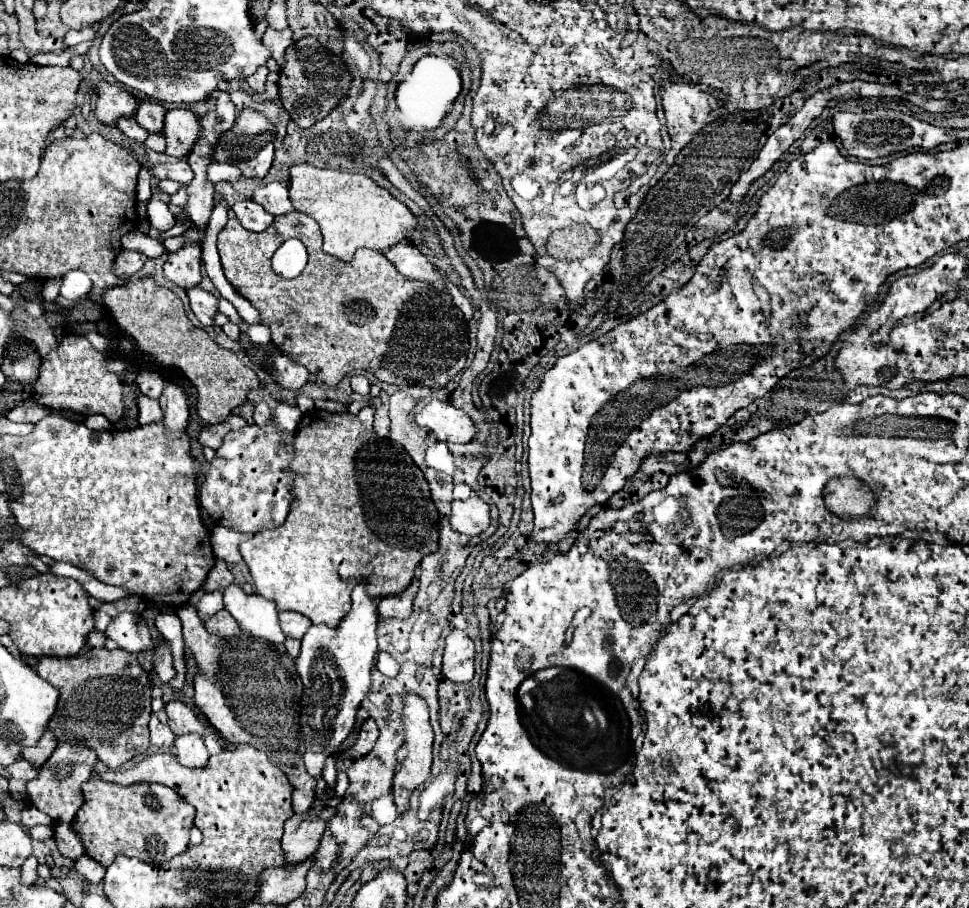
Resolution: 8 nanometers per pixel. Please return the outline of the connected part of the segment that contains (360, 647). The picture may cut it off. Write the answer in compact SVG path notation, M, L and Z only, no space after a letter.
M362 581L352 593L352 609L344 615L338 627L312 625L302 637L302 649L296 659L298 675L304 685L300 725L306 743L304 765L316 779L322 777L324 759L332 755L354 729L360 703L370 691L370 669L374 667L378 651L376 607L378 601L368 595L368 581Z

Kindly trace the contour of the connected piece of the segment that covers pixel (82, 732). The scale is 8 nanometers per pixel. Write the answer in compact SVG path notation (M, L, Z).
M88 649L74 657L42 657L38 675L60 691L58 707L48 723L58 743L84 745L96 751L98 759L116 769L148 749L148 721L152 715L152 685L148 673L134 653L124 649Z

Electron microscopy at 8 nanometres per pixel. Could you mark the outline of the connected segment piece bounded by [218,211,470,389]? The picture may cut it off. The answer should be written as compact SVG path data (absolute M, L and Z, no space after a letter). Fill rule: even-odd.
M290 211L286 215L278 215L274 217L272 225L266 229L266 231L260 231L260 233L250 233L246 231L238 219L228 219L226 227L220 231L218 235L218 253L220 253L220 261L222 261L222 267L224 267L224 273L226 273L226 279L232 283L232 287L252 303L252 307L256 307L256 311L260 313L260 323L270 327L272 331L272 343L274 347L282 353L282 355L288 355L290 361L298 363L298 365L304 365L312 375L318 375L318 379L326 385L338 385L342 381L344 375L356 371L356 369L366 369L366 371L372 371L372 375L382 381L382 383L394 383L394 385L414 385L414 383L420 383L420 385L426 385L426 387L434 387L434 389L440 389L444 387L448 381L452 381L466 365L466 357L468 357L468 349L470 349L470 343L468 343L468 325L466 325L466 319L464 315L458 311L458 307L452 303L450 295L444 293L444 291L438 291L434 289L430 283L424 283L424 281L410 281L410 279L404 279L390 263L388 259L384 259L384 255L380 251L372 251L372 249L358 249L356 251L356 257L354 257L354 263L346 263L346 261L340 261L340 259L334 259L330 255L326 255L322 251L322 235L320 235L320 229L316 225L316 221L300 211ZM290 237L298 237L306 249L308 249L308 265L306 269L296 277L296 279L282 279L278 277L272 267L270 267L270 259L274 255L274 251Z

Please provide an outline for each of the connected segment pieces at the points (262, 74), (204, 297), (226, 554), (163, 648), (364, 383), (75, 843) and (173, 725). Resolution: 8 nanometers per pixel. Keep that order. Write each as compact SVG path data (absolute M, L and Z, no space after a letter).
M262 65L254 75L250 75L246 81L250 85L252 91L264 91L264 83L266 83L266 75L268 75L268 67Z
M192 287L186 293L188 293L190 307L192 307L194 315L200 319L200 323L204 323L204 327L210 327L212 325L212 317L218 313L216 297L210 295L208 291L200 289L200 287Z
M217 525L211 531L210 542L213 553L217 559L224 559L226 563L240 563L242 557L238 553L238 545L248 540L250 535L226 529Z
M164 643L164 645L160 645L156 649L156 653L154 653L154 669L156 669L162 683L168 683L176 675L174 667L172 667L172 653L170 653L168 643Z
M354 375L350 383L352 383L352 391L354 391L354 393L358 393L358 395L368 395L370 383L368 383L368 379L366 379L364 375Z
M56 823L54 841L56 841L58 853L68 859L78 859L84 855L84 847L80 843L80 837L74 833L74 829L68 823Z
M174 699L166 703L166 713L168 713L168 723L174 735L184 735L184 733L198 733L204 735L204 727L198 719L198 715L182 701Z

